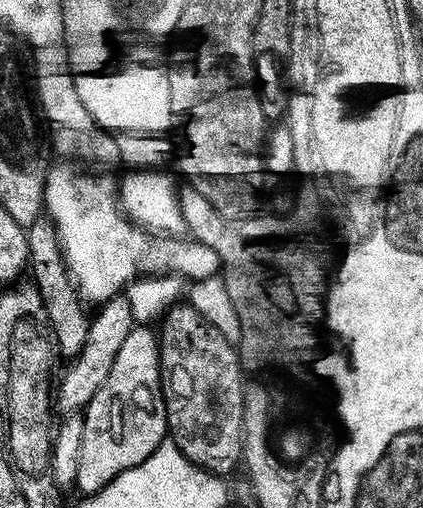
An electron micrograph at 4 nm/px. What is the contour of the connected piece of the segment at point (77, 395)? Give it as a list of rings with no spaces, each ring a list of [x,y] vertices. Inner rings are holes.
[[[119,293],[107,303],[101,304],[93,312],[88,329],[88,341],[84,341],[84,349],[69,364],[70,367],[62,375],[62,384],[56,387],[56,407],[62,413],[81,412],[92,401],[96,389],[104,385],[104,377],[112,370],[112,364],[116,361],[116,353],[120,353],[128,333],[132,333],[136,322],[132,313],[132,305],[129,304],[125,294]]]

